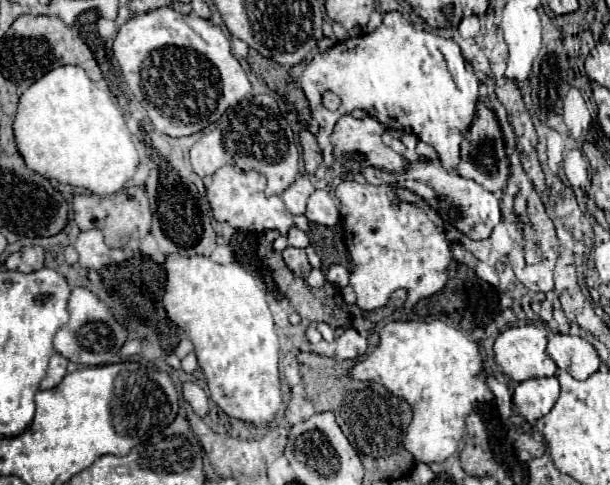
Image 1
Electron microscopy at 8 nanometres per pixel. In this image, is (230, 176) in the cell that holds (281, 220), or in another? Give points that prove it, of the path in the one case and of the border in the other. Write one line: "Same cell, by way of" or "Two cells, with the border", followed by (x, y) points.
Same cell, by way of (261, 211)

